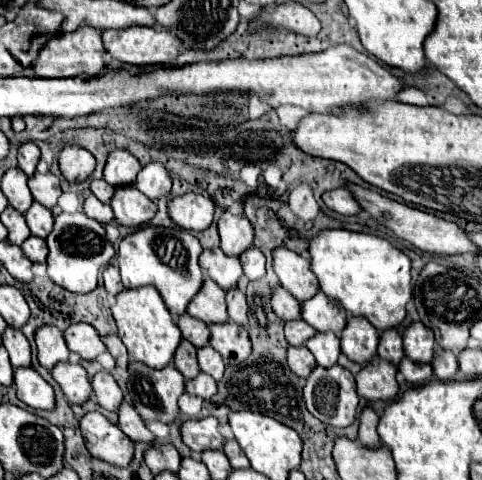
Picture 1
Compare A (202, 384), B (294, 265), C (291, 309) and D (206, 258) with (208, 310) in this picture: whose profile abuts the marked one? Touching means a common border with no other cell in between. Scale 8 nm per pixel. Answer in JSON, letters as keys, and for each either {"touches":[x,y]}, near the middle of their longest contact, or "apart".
{"A":"apart","B":"apart","C":"apart","D":{"touches":[215,282]}}

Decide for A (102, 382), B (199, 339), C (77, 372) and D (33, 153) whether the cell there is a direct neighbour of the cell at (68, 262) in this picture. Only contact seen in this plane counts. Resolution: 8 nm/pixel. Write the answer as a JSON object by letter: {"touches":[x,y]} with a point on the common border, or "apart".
{"A":"apart","B":"apart","C":"apart","D":"apart"}

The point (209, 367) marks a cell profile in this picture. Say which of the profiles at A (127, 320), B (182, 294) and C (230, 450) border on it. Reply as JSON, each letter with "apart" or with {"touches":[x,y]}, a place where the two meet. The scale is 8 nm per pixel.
{"A":"apart","B":"apart","C":"apart"}

